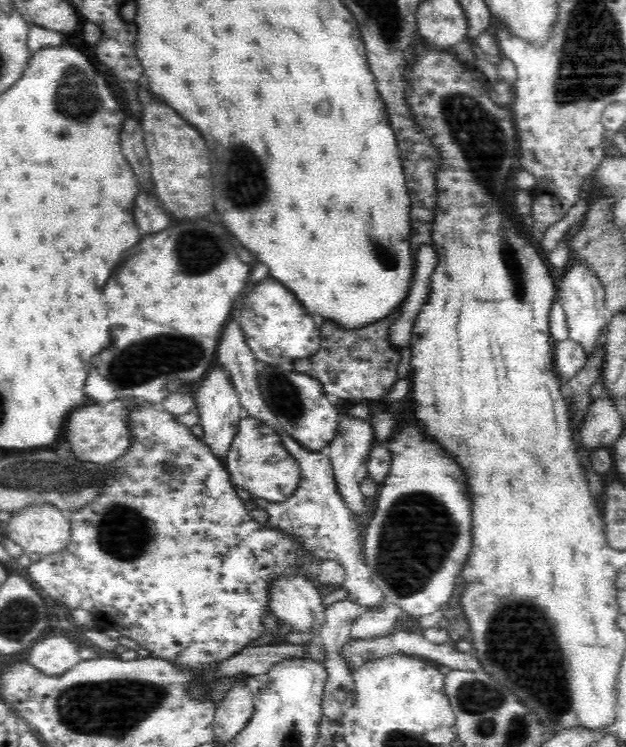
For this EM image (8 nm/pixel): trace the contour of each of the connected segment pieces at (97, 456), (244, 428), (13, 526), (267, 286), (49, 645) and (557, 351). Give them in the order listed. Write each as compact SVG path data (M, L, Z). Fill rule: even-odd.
M136 399L114 400L100 406L84 406L73 410L68 416L66 426L66 440L70 448L74 448L74 456L83 462L94 464L109 464L125 453L130 444L130 434L125 429L123 414L125 410L135 403Z
M243 416L238 423L237 432L233 438L230 450L224 460L227 472L230 472L229 481L234 486L244 488L251 495L264 498L270 502L284 502L288 500L297 490L300 481L302 481L301 470L298 461L286 450L286 443L282 441L281 435L277 434L274 426L262 422L253 416Z
M38 503L22 507L11 512L8 524L6 524L5 536L16 544L19 544L26 553L38 553L41 556L52 554L54 551L65 549L71 537L71 522L68 517L50 503Z
M262 280L256 286L248 288L244 296L242 308L241 328L246 339L246 344L262 364L273 365L278 362L298 361L300 358L309 358L320 350L321 340L314 318L306 318L303 306L300 308L294 302L294 296L284 286L278 286L278 282ZM278 347L281 350L281 360L276 360L267 350Z
M50 634L50 636L40 637L34 642L34 646L31 646L30 650L27 650L26 659L42 675L60 677L68 673L68 670L72 669L72 666L76 666L81 661L78 655L80 649L74 640L69 639L66 635Z
M568 338L561 342L553 342L554 373L564 383L574 378L586 364L586 351L580 343Z

